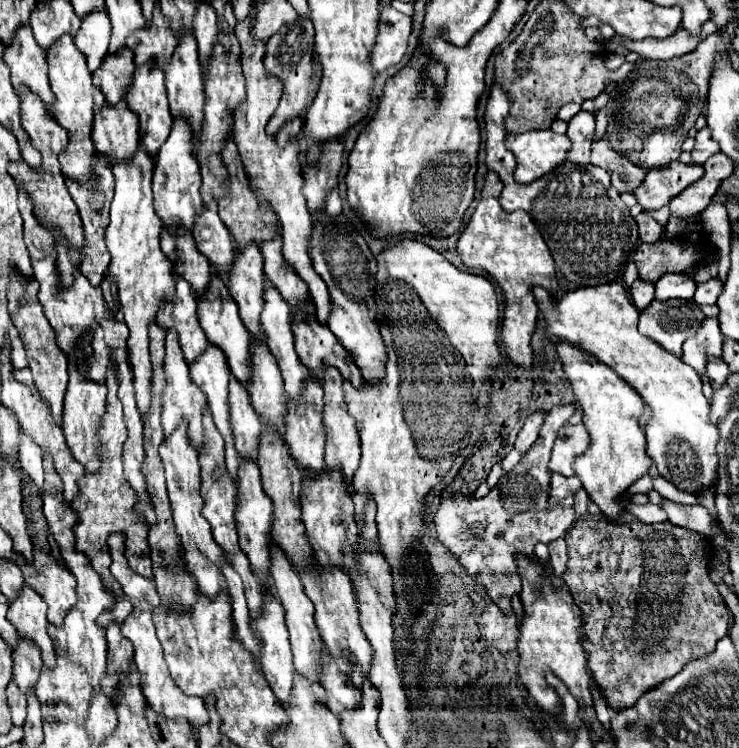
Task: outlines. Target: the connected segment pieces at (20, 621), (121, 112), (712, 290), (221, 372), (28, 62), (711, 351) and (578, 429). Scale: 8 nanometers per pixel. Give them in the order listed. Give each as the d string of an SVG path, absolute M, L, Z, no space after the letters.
M25 585L21 589L21 595L13 603L9 603L7 619L17 629L19 637L39 645L43 663L47 667L55 667L55 651L47 635L47 603L43 603L43 599L35 591L31 591L31 587Z
M127 103L95 109L93 145L111 167L115 161L129 161L135 155L137 131L137 115L127 107Z
M711 279L707 283L699 283L697 291L693 295L693 301L697 305L715 305L717 297L721 295L721 289L723 289L723 285L721 285L719 279Z
M207 347L207 351L205 351L195 363L189 365L189 371L191 371L193 383L207 395L209 409L211 409L215 427L219 429L219 433L221 433L223 439L225 439L225 467L227 467L227 473L231 475L233 483L237 485L237 473L239 473L241 457L239 457L239 453L235 451L233 429L231 429L231 423L229 423L229 403L227 403L227 399L229 399L229 367L227 361L223 359L223 351L219 351L219 347Z
M29 25L19 27L11 47L5 49L3 59L11 69L11 83L15 87L15 93L21 95L21 87L27 87L31 93L35 93L43 101L47 113L55 119L55 113L53 113L55 95L47 79L45 53L35 43L35 37Z
M705 319L697 335L683 343L681 359L683 363L691 365L699 375L705 375L707 357L709 355L721 357L721 345L723 345L723 335L721 335L717 319Z
M583 423L579 425L565 425L553 445L549 471L561 473L565 477L571 477L575 473L573 463L579 455L583 455L589 449L589 433Z

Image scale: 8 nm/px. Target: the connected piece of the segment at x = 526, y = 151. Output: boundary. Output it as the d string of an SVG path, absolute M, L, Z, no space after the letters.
M551 129L509 135L505 143L517 157L515 181L521 185L553 171L565 161L567 151L571 149L571 139L567 135L557 135Z

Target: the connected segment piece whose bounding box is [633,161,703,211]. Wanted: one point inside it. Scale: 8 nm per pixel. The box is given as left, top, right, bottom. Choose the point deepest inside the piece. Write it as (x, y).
(661, 185)

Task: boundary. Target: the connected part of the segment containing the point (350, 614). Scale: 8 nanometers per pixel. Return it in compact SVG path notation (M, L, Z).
M313 567L311 571L305 571L301 575L301 581L305 585L305 593L315 605L315 623L319 627L321 639L327 647L327 651L333 657L345 657L349 659L353 671L351 671L351 683L361 685L361 681L367 681L371 663L373 663L373 647L369 639L365 637L363 629L359 627L359 611L357 611L357 601L353 595L353 585L349 577L339 571L339 569L323 569L323 567Z

